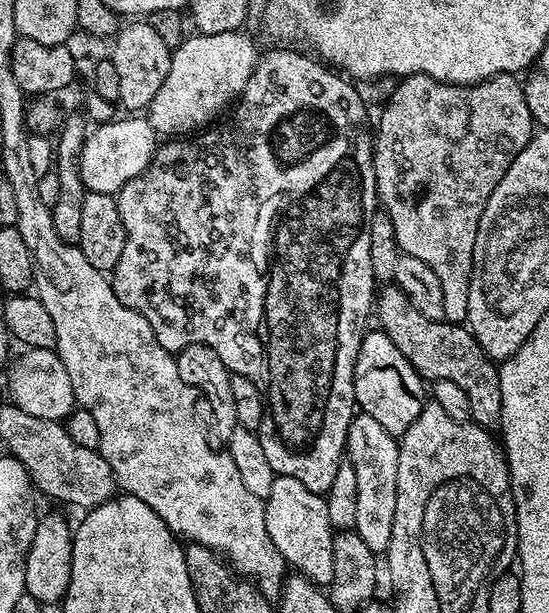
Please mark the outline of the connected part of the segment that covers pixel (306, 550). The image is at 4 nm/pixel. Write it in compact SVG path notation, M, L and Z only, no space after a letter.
M277 475L274 485L270 485L270 497L264 500L264 512L266 533L270 533L270 541L274 541L274 549L282 553L285 564L316 586L327 588L334 581L334 529L326 513L324 496L310 493L310 489L294 477Z

